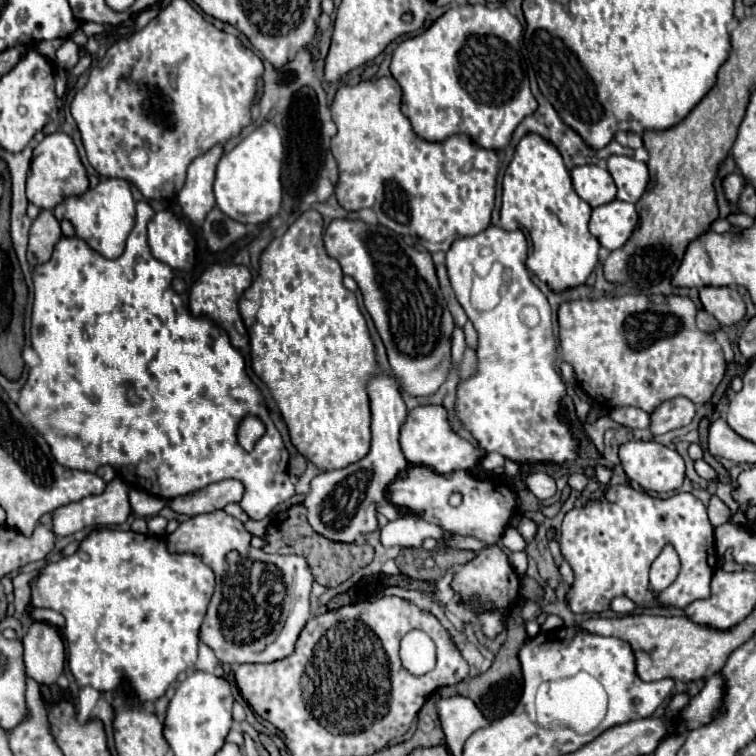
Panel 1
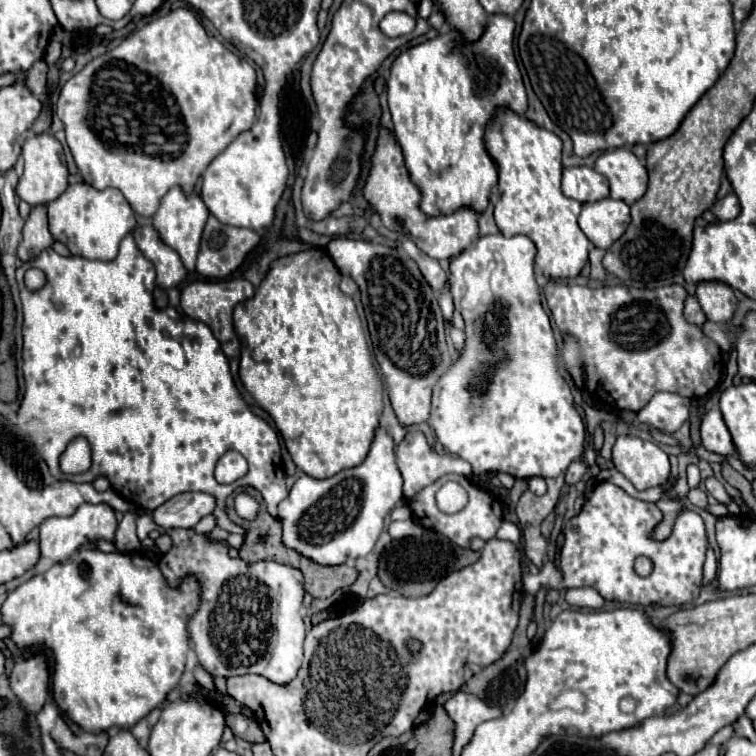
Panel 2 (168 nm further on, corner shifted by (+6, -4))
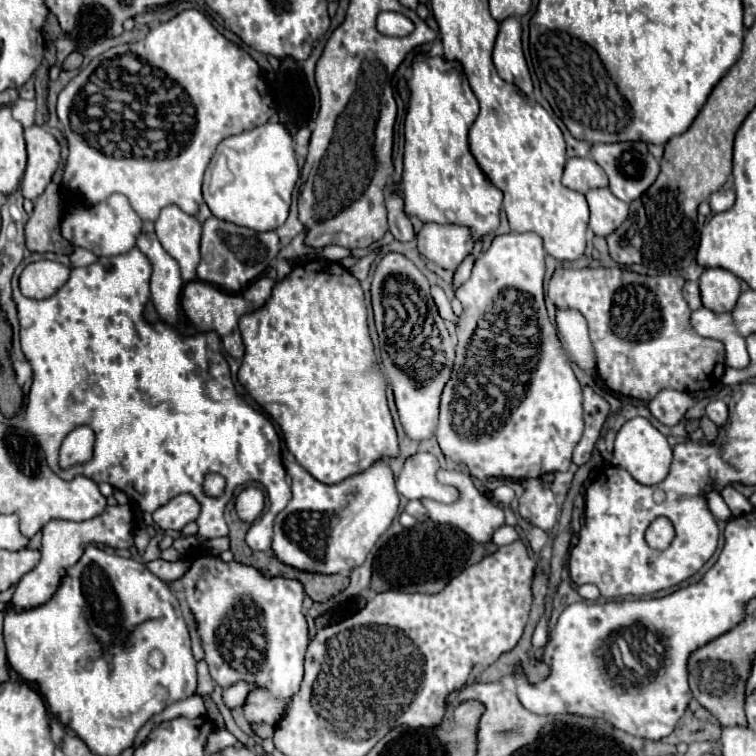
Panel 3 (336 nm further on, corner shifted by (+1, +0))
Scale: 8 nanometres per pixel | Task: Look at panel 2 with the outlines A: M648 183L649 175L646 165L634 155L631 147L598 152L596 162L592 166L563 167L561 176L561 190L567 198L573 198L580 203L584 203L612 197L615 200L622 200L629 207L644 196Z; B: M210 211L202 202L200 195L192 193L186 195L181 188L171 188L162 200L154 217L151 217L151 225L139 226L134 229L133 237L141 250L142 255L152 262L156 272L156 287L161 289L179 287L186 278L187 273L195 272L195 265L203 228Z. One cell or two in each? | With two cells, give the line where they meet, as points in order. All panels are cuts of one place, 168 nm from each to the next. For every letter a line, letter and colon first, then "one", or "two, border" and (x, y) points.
A: two, border (592, 166), (607, 180), (609, 196)
B: two, border (152, 224), (159, 239), (175, 252), (187, 272)

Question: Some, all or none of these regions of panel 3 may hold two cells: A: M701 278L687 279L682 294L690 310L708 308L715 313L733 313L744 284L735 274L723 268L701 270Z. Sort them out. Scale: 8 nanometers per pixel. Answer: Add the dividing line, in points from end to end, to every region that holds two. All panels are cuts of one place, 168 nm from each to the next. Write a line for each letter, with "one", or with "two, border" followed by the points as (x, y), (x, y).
A: two, border (696, 279), (700, 293), (703, 306)

